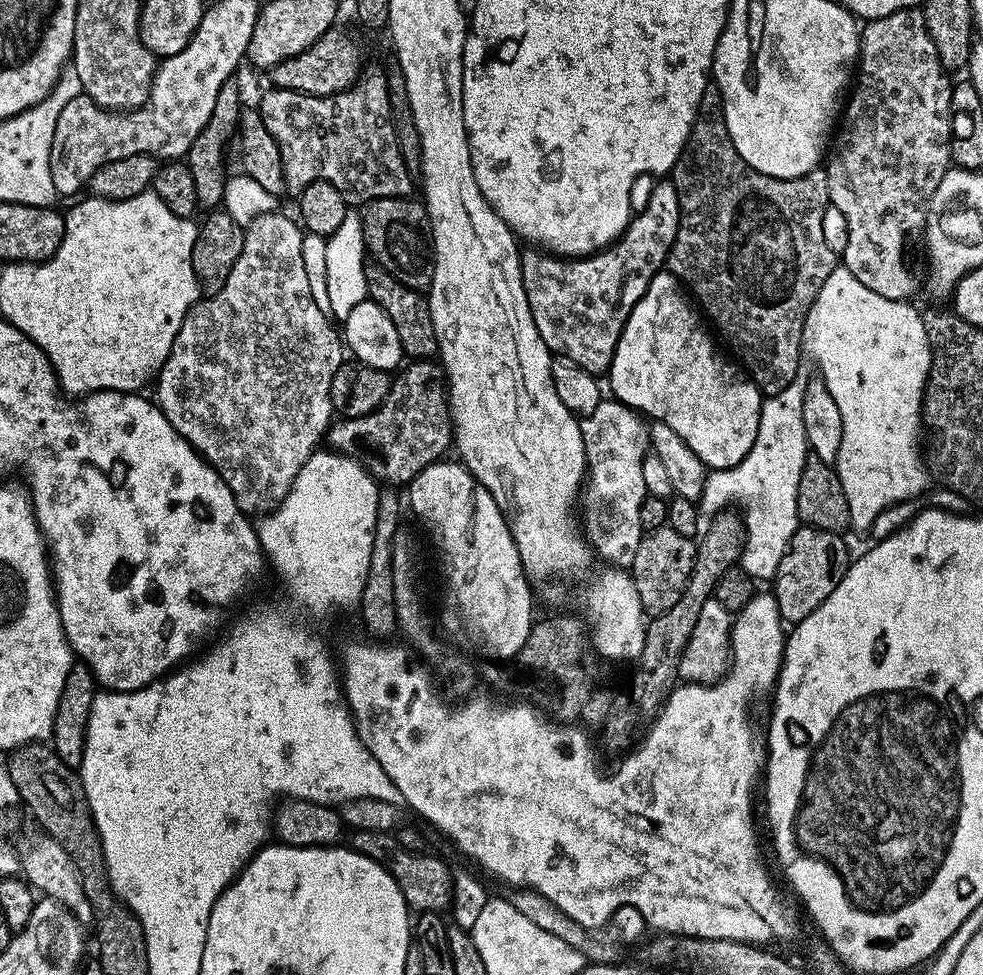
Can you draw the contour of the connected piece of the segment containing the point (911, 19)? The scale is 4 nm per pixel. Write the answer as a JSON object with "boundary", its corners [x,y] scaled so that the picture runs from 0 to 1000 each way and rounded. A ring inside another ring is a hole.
{"boundary":[[[921,10],[882,22],[875,33],[867,99],[865,94],[840,164],[842,197],[879,197],[879,201],[863,201],[863,213],[859,216],[863,243],[857,259],[858,274],[863,275],[873,289],[906,308],[927,309],[928,303],[938,295],[937,280],[935,283],[924,276],[924,263],[920,257],[924,254],[924,246],[932,251],[937,249],[950,195],[954,195],[954,187],[958,187],[965,172],[969,171],[970,86],[964,83],[960,74],[963,74],[962,68],[954,59],[950,39],[946,39],[942,31],[939,11]]]}

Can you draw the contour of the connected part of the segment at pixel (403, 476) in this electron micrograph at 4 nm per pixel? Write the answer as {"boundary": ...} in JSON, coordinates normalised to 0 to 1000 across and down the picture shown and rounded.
{"boundary":[[[439,367],[416,374],[402,383],[393,408],[376,425],[339,430],[332,444],[337,463],[365,472],[379,492],[395,498],[418,496],[426,484],[445,475],[462,455],[451,376]]]}

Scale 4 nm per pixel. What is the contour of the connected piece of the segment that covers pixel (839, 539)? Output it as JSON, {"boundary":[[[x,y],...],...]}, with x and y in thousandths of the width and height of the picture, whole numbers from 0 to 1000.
{"boundary":[[[814,539],[802,557],[802,562],[796,568],[795,575],[787,592],[787,610],[791,617],[795,636],[809,642],[819,636],[825,628],[852,601],[852,597],[863,585],[865,569],[859,559],[858,549],[849,546],[837,546],[831,542]]]}

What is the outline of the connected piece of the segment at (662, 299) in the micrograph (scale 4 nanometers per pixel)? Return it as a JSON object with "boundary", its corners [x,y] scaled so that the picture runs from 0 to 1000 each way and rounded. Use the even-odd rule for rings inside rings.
{"boundary":[[[679,277],[665,281],[661,293],[657,293],[657,302],[653,302],[653,306],[647,311],[633,338],[633,347],[625,361],[616,389],[623,393],[622,405],[626,409],[640,418],[646,418],[664,432],[682,437],[687,445],[697,451],[718,481],[746,480],[751,474],[755,474],[755,470],[759,470],[763,457],[767,457],[773,432],[775,403],[758,383],[756,386],[743,370],[737,369],[736,363],[724,350],[725,342],[718,332],[716,337],[715,331],[717,329],[713,321],[698,303],[692,288]]]}

